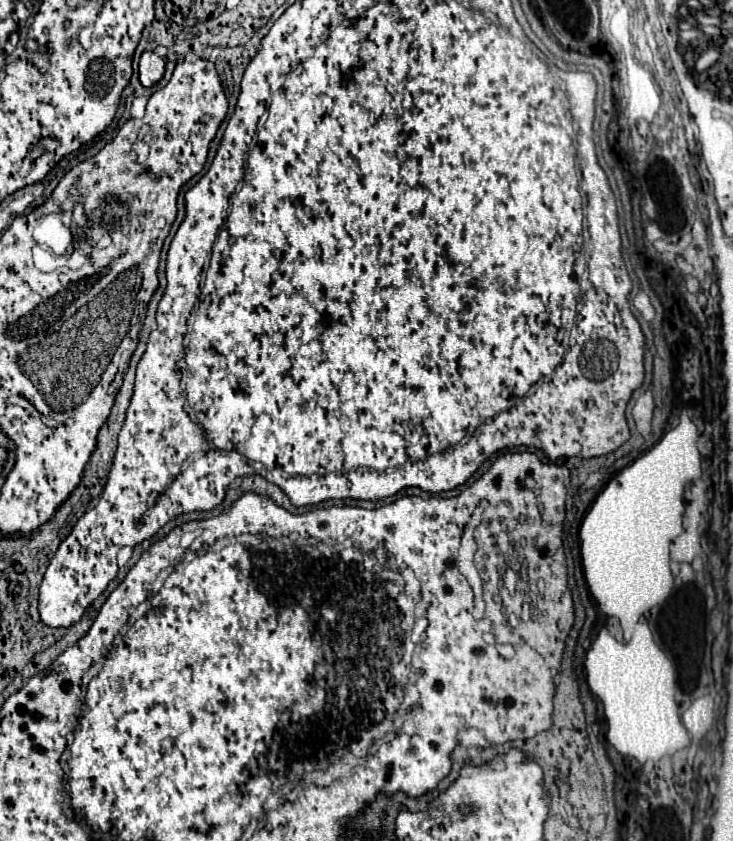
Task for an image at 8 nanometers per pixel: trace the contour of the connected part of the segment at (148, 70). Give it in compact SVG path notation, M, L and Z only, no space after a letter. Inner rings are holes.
M144 52L140 58L140 82L142 86L154 86L164 74L164 60L156 52Z

